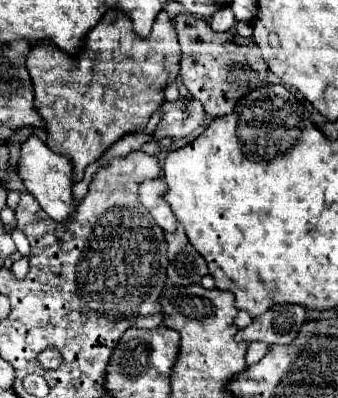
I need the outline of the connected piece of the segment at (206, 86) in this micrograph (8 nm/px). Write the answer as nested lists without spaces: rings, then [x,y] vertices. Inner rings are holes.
[[[178,16],[176,18],[178,42],[182,48],[180,76],[182,84],[192,98],[200,100],[210,116],[232,114],[238,100],[252,90],[268,84],[268,64],[262,60],[252,40],[244,40],[234,32],[214,32],[202,18]]]

